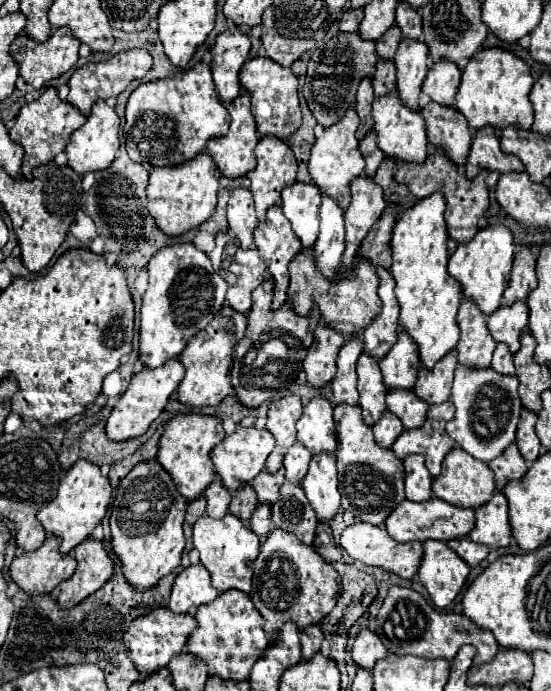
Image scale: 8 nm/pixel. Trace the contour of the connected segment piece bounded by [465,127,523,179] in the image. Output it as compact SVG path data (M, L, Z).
M483 127L475 131L473 143L471 143L471 153L465 163L465 173L469 179L473 179L483 167L489 171L497 169L499 173L503 171L521 171L523 163L517 155L509 155L501 151L501 141L497 137L495 127Z

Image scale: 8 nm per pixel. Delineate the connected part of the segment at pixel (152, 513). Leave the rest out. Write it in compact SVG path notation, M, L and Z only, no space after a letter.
M157 459L137 463L131 473L121 479L109 521L113 551L119 555L123 573L135 589L143 591L157 585L161 577L171 573L181 563L181 553L185 549L185 507L187 499L177 491L171 475L159 465Z

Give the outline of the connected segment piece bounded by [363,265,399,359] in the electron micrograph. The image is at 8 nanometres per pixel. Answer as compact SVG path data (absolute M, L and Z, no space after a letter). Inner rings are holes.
M377 265L377 275L379 275L381 311L365 327L363 341L365 341L365 353L375 355L377 359L381 359L397 339L399 303L397 303L395 293L393 293L393 277L391 277L391 273L383 265Z

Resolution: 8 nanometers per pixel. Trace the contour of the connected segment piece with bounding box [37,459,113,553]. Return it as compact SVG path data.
M79 459L61 479L57 497L49 505L39 509L37 519L43 523L45 531L61 537L61 553L71 553L71 549L87 539L93 533L95 525L105 517L105 511L111 503L111 493L113 489L109 477L101 473L101 467L87 459Z

